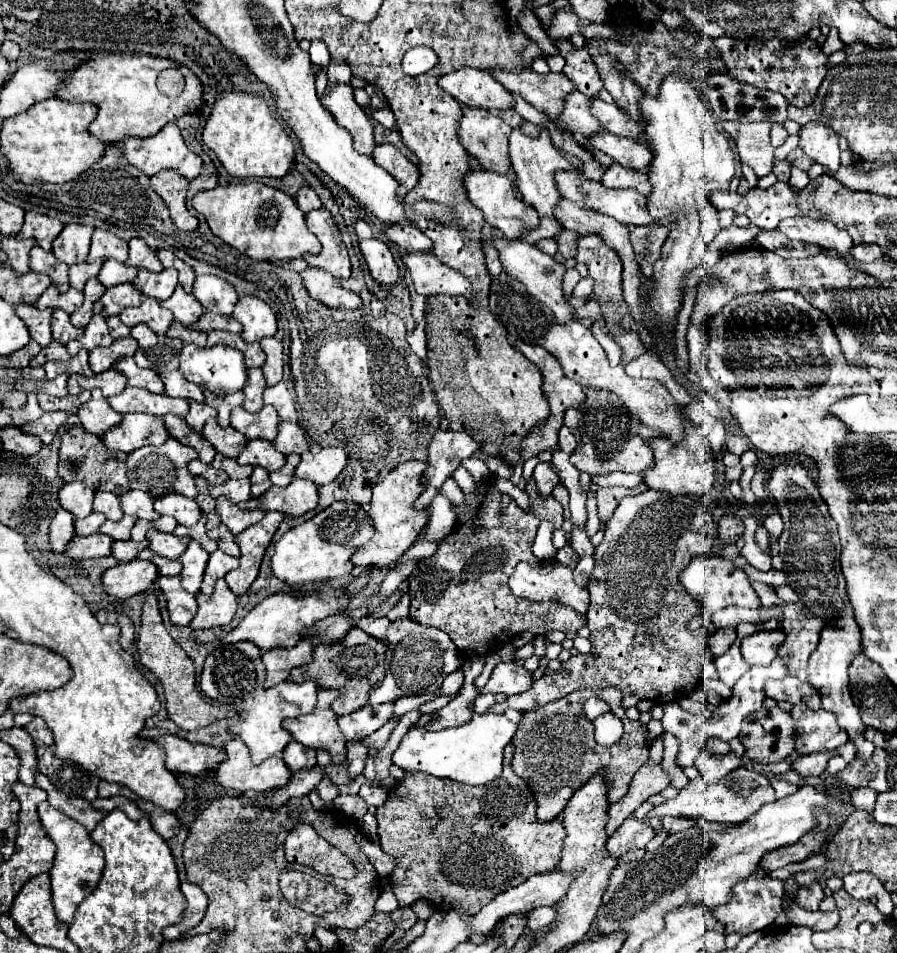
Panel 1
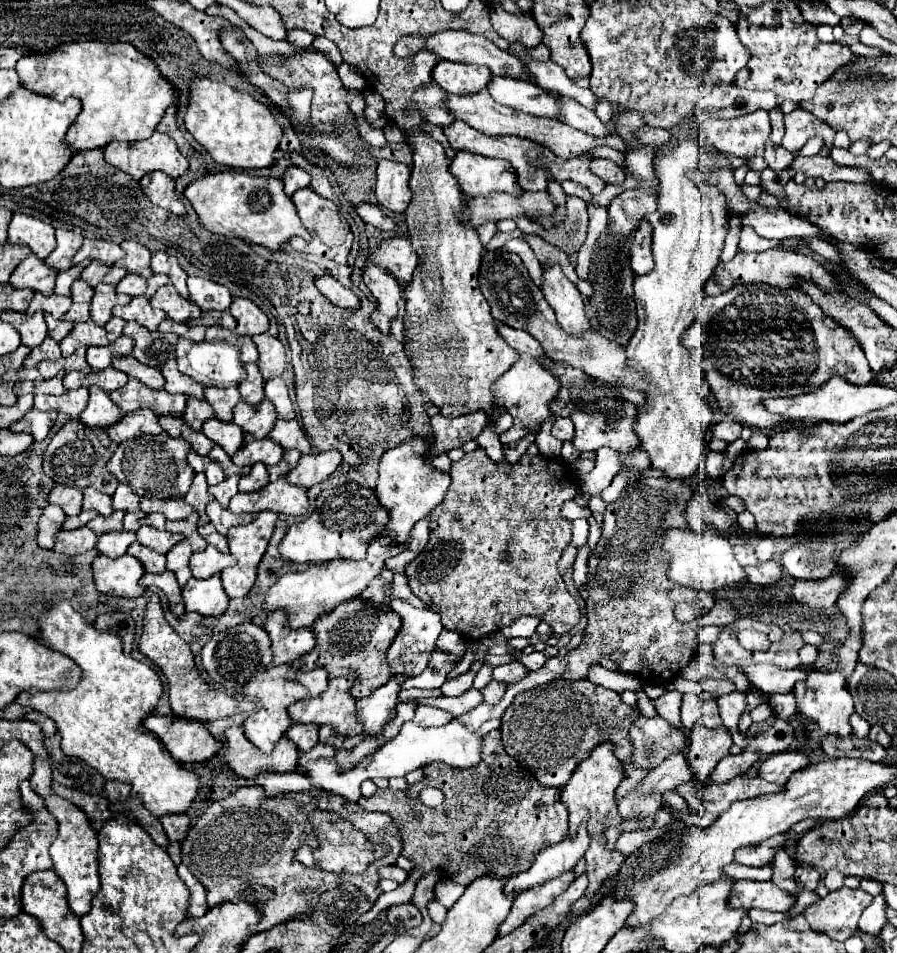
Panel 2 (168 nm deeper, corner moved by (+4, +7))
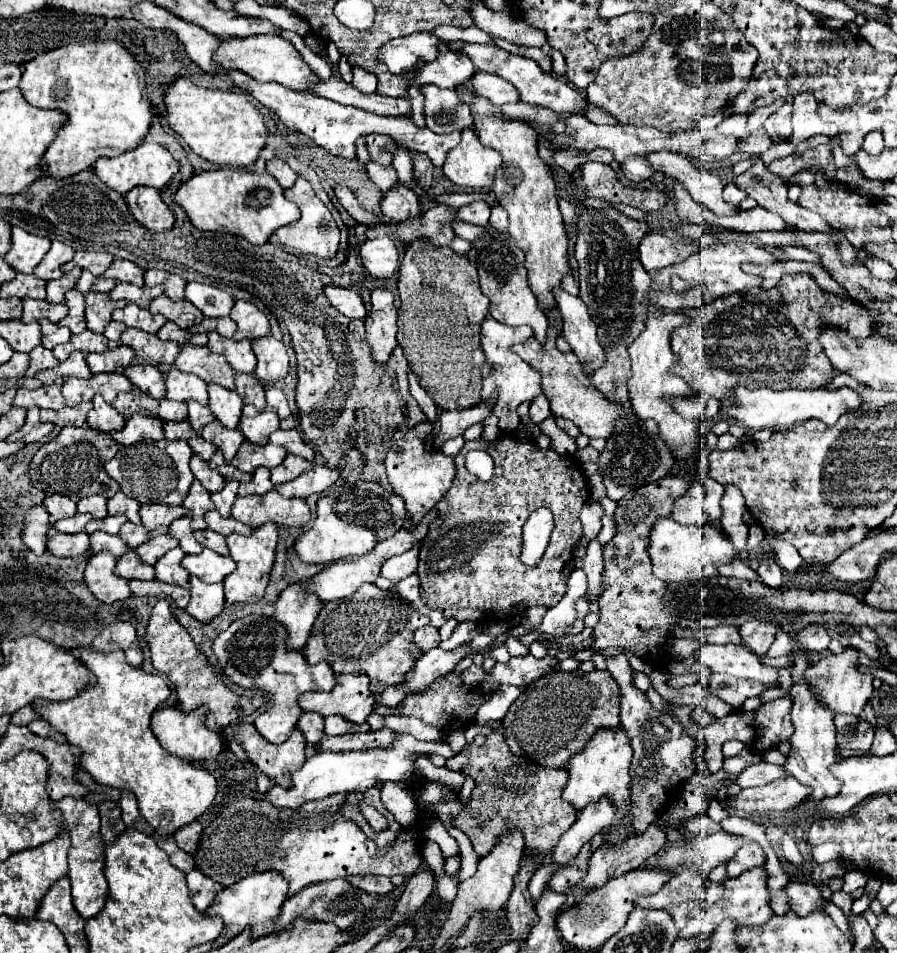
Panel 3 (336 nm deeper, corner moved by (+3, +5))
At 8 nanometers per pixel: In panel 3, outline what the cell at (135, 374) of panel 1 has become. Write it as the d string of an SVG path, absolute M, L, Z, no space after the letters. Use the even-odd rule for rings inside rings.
M136 364L136 366L126 366L122 372L134 386L138 386L142 392L146 392L152 398L164 398L166 388L164 388L164 376L158 368L150 364Z

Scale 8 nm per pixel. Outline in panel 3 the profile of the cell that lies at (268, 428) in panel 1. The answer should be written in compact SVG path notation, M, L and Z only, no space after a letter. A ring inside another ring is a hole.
M244 405L238 428L248 442L266 444L268 436L278 428L278 414L270 406L258 412L252 405Z

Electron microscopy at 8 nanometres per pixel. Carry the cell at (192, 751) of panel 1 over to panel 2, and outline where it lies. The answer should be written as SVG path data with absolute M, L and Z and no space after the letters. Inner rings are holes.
M151 714L143 726L153 732L179 762L205 762L221 748L221 742L197 720Z

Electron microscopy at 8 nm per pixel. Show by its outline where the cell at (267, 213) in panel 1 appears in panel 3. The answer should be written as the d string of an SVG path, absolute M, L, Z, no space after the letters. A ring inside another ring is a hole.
M212 170L194 174L174 194L174 202L180 204L198 230L228 232L246 238L250 244L262 246L282 226L300 218L300 210L294 202L286 200L282 186L272 174L254 174L244 170Z

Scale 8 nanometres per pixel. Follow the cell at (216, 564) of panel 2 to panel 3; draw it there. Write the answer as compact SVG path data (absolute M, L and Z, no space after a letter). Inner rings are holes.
M204 548L196 556L184 556L182 566L202 582L222 582L236 568L236 562L230 556L220 556Z

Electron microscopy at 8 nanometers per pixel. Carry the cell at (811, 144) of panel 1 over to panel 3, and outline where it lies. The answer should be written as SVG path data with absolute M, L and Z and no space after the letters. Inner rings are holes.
M802 92L794 98L794 112L792 112L794 134L790 144L798 146L800 142L822 134L822 118L818 116L818 100L810 92Z

